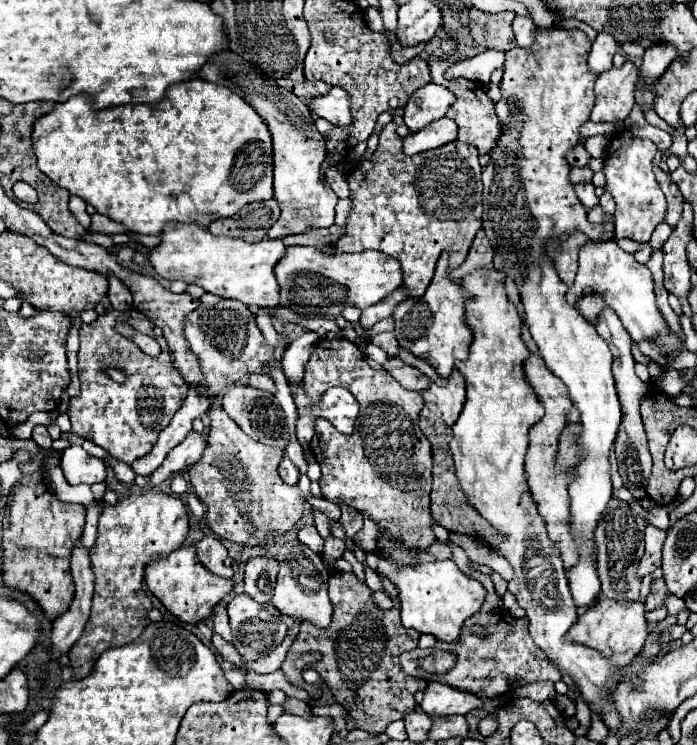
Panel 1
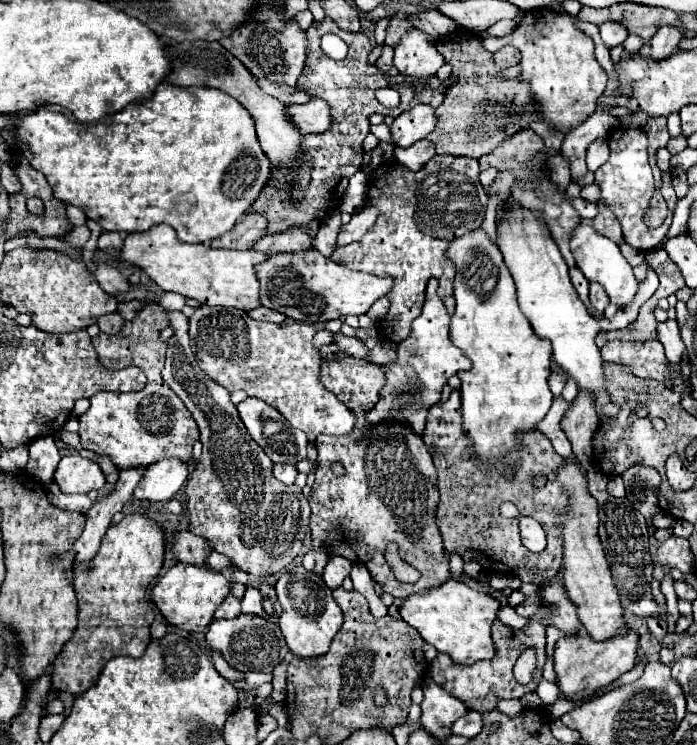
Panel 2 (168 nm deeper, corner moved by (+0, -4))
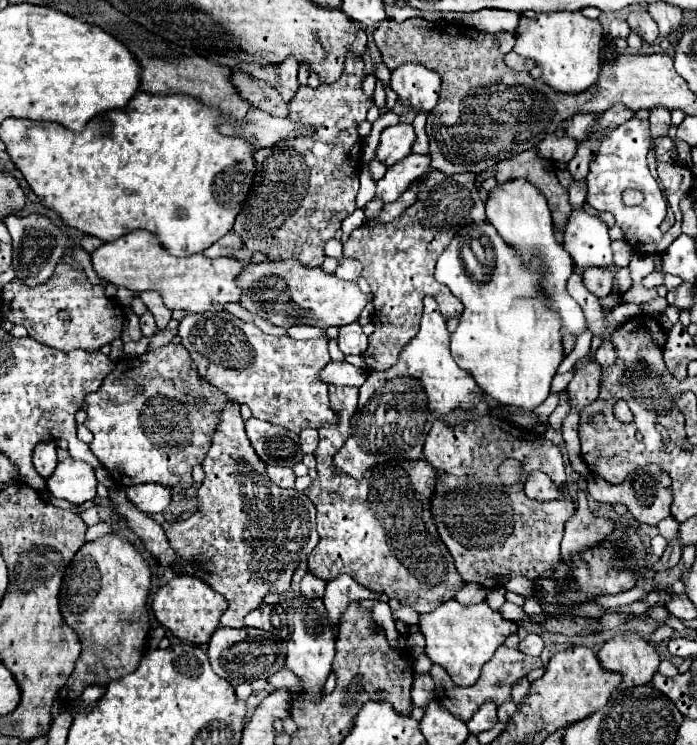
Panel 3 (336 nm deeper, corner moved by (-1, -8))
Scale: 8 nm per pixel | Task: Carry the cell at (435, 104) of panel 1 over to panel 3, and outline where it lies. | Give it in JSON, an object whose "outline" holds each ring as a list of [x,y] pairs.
{"outline":[[[395,124],[381,132],[381,142],[377,146],[377,158],[387,166],[403,160],[409,152],[413,142],[417,140],[415,128],[411,124]]]}

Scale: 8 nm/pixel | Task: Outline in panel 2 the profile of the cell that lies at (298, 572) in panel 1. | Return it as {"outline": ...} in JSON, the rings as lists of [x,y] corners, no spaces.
{"outline":[[[296,566],[290,572],[280,574],[280,580],[276,582],[274,588],[282,604],[282,616],[278,624],[290,652],[296,658],[316,658],[326,654],[332,638],[342,626],[342,610],[334,602],[332,590],[326,588],[322,576],[316,576],[304,570],[302,566]]]}

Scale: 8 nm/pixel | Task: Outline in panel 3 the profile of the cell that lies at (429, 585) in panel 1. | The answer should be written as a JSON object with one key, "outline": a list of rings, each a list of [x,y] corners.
{"outline":[[[447,600],[433,612],[419,616],[419,630],[427,640],[425,654],[431,662],[441,664],[457,686],[471,686],[477,682],[481,666],[489,662],[495,650],[505,642],[505,636],[517,632],[517,624],[491,610],[487,602],[463,606],[457,600]]]}

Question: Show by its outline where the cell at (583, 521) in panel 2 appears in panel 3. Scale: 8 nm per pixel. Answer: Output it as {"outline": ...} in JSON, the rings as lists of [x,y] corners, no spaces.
{"outline":[[[625,620],[621,624],[621,632],[607,640],[597,654],[605,670],[623,672],[623,682],[619,688],[651,682],[661,662],[657,650],[639,632],[625,630],[627,624],[629,622]]]}

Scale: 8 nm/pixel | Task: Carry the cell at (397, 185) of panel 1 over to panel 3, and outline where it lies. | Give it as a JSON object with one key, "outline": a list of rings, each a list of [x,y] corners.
{"outline":[[[429,172],[419,180],[419,196],[397,220],[387,224],[363,224],[353,230],[343,244],[343,254],[363,264],[363,278],[369,282],[375,294],[373,324],[375,332],[369,336],[369,348],[363,354],[365,362],[373,370],[391,368],[407,342],[419,332],[423,298],[429,294],[437,300],[445,318],[459,316],[463,304],[451,294],[445,284],[433,278],[437,256],[443,248],[471,222],[485,222],[485,202],[477,192],[477,176],[465,172],[459,176],[443,176],[443,172]]]}

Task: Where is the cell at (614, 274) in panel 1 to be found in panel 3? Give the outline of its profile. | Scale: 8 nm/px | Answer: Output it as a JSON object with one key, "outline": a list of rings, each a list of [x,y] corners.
{"outline":[[[583,208],[581,210],[573,210],[571,212],[571,218],[567,222],[567,228],[565,228],[565,250],[571,254],[575,266],[587,270],[591,266],[595,268],[617,268],[615,262],[613,262],[613,250],[611,250],[611,238],[607,234],[607,224],[601,222],[595,214],[589,214],[585,212]]]}

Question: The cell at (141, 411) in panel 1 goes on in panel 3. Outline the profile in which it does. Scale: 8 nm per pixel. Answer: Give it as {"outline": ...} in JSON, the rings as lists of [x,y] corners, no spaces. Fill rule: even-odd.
{"outline":[[[167,344],[141,356],[123,358],[103,380],[99,392],[105,396],[85,398],[85,426],[93,434],[89,448],[121,486],[141,482],[159,482],[171,488],[189,486],[193,482],[191,468],[203,462],[211,446],[219,408],[229,400],[197,374],[181,344]],[[139,386],[143,386],[143,394],[137,396],[135,390]],[[185,392],[197,392],[207,402],[207,408],[197,410]]]}

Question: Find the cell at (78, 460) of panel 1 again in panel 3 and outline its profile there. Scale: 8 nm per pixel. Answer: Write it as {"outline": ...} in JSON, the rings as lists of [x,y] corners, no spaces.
{"outline":[[[65,458],[47,478],[47,488],[55,498],[83,504],[85,500],[93,500],[97,496],[97,478],[89,464]]]}

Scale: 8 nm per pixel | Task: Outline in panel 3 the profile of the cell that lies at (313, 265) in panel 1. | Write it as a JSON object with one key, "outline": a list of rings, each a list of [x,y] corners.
{"outline":[[[297,260],[285,262],[261,262],[261,264],[247,264],[241,272],[237,284],[243,288],[241,306],[249,312],[255,312],[269,320],[275,326],[345,326],[357,320],[359,312],[365,308],[367,302],[373,300],[373,294],[365,294],[359,290],[355,282],[341,280],[335,274],[323,272],[323,268],[303,268]]]}

